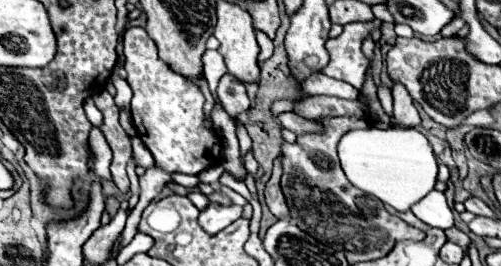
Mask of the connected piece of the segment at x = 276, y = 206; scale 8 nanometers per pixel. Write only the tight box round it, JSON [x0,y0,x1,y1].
[265,158,289,218]

